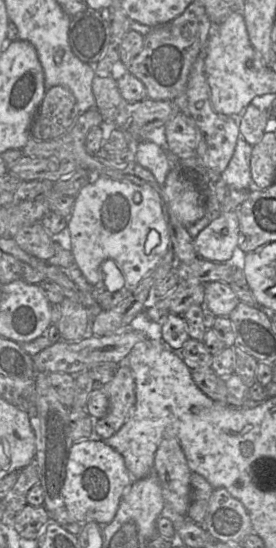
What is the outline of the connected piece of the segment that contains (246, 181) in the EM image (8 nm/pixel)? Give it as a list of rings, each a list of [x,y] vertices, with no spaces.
[[[240,134],[234,153],[227,167],[221,173],[221,177],[228,187],[236,190],[255,188],[250,170],[251,152],[252,146]]]

